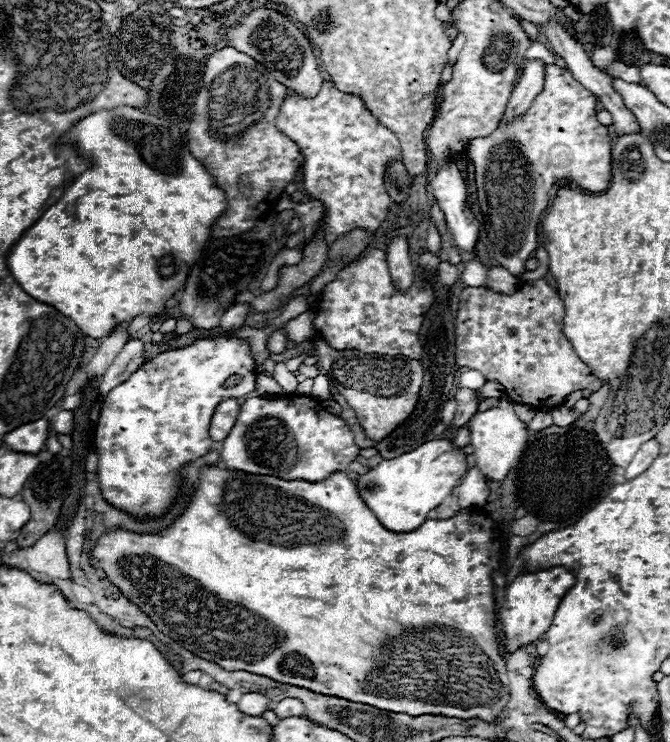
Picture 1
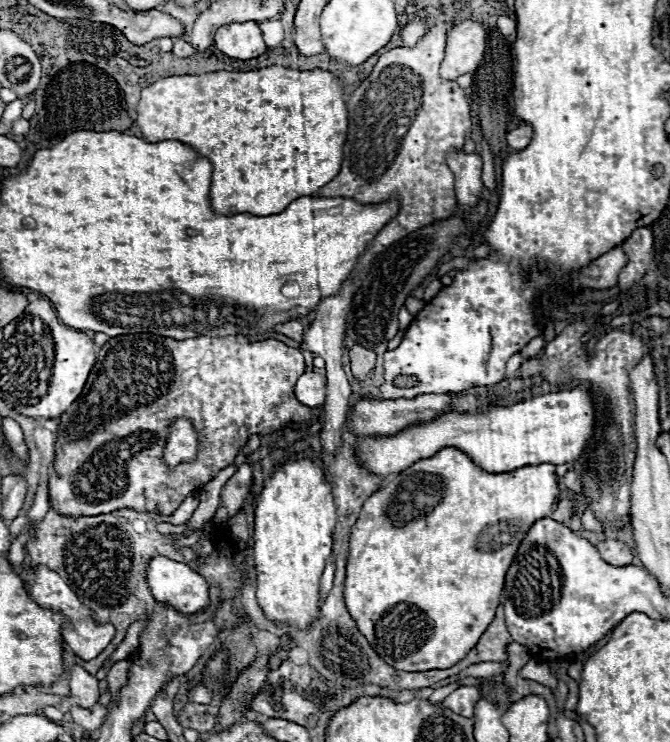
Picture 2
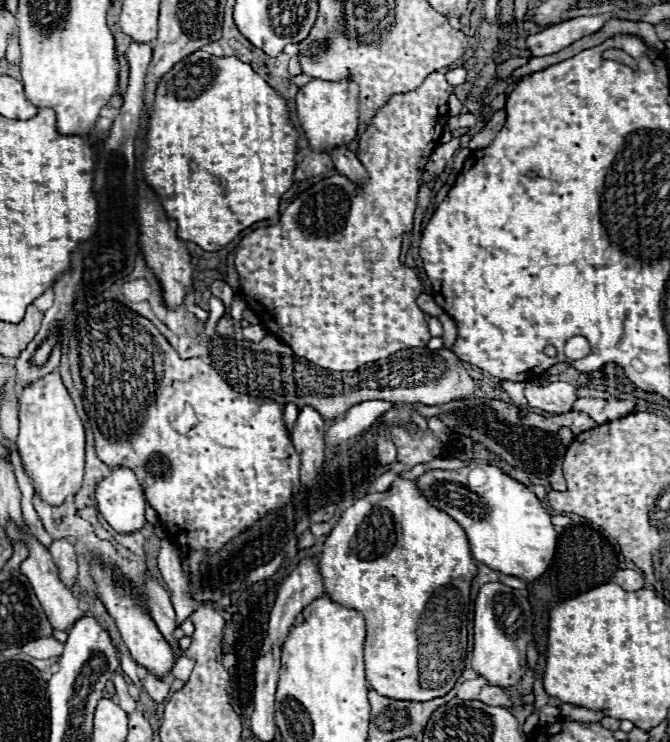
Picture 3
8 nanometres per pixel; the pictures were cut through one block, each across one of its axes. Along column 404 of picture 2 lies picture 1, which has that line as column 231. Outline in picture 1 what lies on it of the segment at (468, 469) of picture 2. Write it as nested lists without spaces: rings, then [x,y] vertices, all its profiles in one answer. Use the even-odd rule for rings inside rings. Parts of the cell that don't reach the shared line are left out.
[[[220,466],[200,468],[200,476],[190,502],[162,532],[136,534],[124,528],[112,528],[106,530],[94,546],[94,558],[100,562],[100,568],[132,604],[136,604],[146,616],[150,616],[152,622],[164,634],[174,638],[180,646],[200,658],[216,662],[228,672],[246,670],[258,676],[268,676],[282,684],[294,684],[318,694],[338,696],[350,702],[362,702],[388,712],[410,716],[440,714],[462,720],[496,720],[498,714],[506,708],[508,670],[504,658],[498,652],[494,632],[496,616],[492,598],[494,588],[490,576],[500,566],[500,552],[500,534],[496,530],[494,520],[478,510],[468,510],[448,520],[426,520],[414,532],[390,532],[380,524],[374,512],[370,512],[370,508],[358,496],[356,484],[346,476],[346,472],[334,472],[322,482],[306,482],[248,474],[242,470],[228,470]]]

